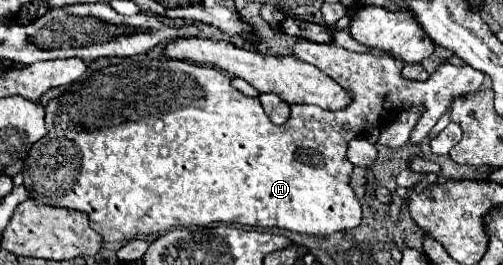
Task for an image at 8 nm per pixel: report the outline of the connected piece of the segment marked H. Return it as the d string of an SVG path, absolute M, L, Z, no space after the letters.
M304 39L298 43L294 46L294 55L302 61L323 69L323 73L327 73L333 81L347 87L353 93L351 107L347 107L343 111L323 111L323 109L311 107L311 105L291 105L289 121L285 125L273 125L269 121L269 117L265 115L259 99L251 99L251 97L243 95L241 91L237 91L231 85L229 75L219 69L213 69L211 65L193 65L193 63L185 63L185 61L167 61L167 59L153 59L153 61L145 59L141 63L119 63L119 65L111 65L111 67L105 67L101 71L91 73L91 77L87 77L87 81L83 81L83 83L77 83L73 87L73 91L67 91L61 97L49 101L49 105L45 107L45 111L47 111L45 123L47 123L49 133L31 147L29 157L25 159L25 167L23 167L25 187L31 189L31 197L37 199L39 203L47 203L53 207L71 207L71 209L79 209L79 211L87 213L91 227L99 235L103 235L105 243L123 241L123 235L157 235L157 233L165 233L173 227L189 227L190 225L190 227L204 228L208 227L210 223L241 223L241 225L251 227L279 227L279 229L289 229L289 231L297 231L297 233L305 233L305 235L331 235L337 231L355 229L361 221L361 203L357 201L353 189L349 187L349 177L353 171L353 165L345 157L349 139L353 139L359 133L367 135L369 125L371 127L383 125L385 115L389 117L395 109L397 109L397 113L401 113L401 111L413 107L415 103L423 103L427 113L423 113L423 117L419 119L419 123L415 125L415 129L411 133L411 141L419 143L423 137L427 137L427 133L433 129L437 119L447 111L449 99L466 94L468 91L479 90L485 74L469 65L441 65L437 69L437 73L433 73L433 77L429 77L427 81L409 81L401 75L401 71L399 71L401 63L397 59L377 57L371 53L353 53L353 51L347 51L339 45L335 45L335 43L314 43Z

